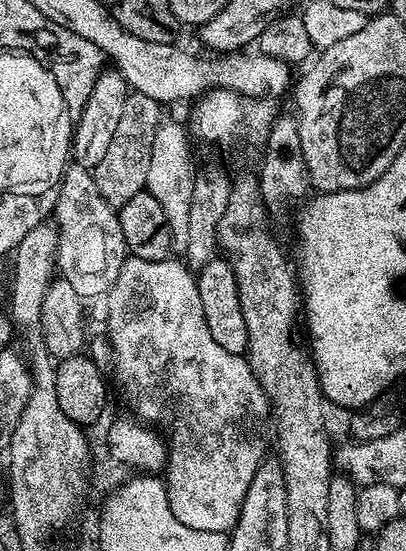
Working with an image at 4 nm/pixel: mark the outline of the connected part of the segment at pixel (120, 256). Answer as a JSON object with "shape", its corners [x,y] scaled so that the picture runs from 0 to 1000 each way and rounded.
{"shape":[[[170,298],[158,309],[158,319],[148,323],[145,345],[148,352],[133,381],[133,407],[143,419],[140,490],[180,517],[182,528],[192,528],[197,539],[254,541],[281,521],[281,506],[291,506],[291,492],[300,492],[305,475],[318,465],[310,434],[300,426],[296,388],[271,368],[261,368],[251,347],[241,347],[229,309],[214,299]]]}

